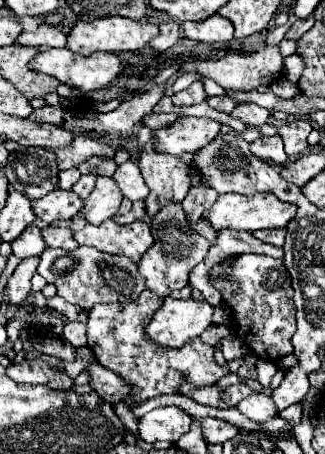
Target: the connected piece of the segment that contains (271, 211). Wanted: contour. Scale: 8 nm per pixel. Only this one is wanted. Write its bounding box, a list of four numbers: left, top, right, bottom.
[204,192,298,230]

